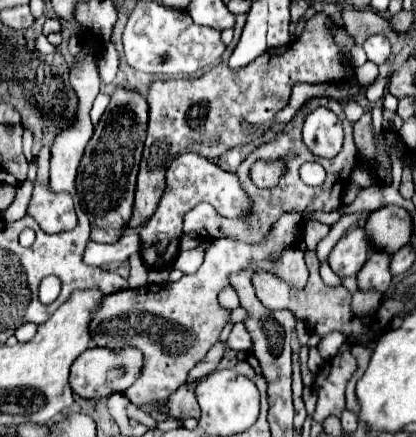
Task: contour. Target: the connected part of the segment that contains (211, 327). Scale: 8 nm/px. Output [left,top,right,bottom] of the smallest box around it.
[90,214,304,408]

